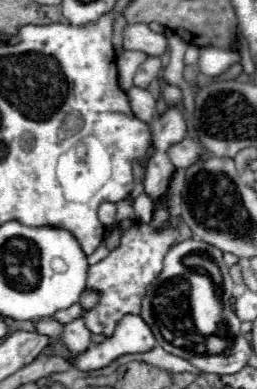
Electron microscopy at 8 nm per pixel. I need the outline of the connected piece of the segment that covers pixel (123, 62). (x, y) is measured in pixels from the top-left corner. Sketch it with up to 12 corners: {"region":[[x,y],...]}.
{"region":[[125,50],[117,56],[117,82],[127,92],[137,64],[147,54]]}

